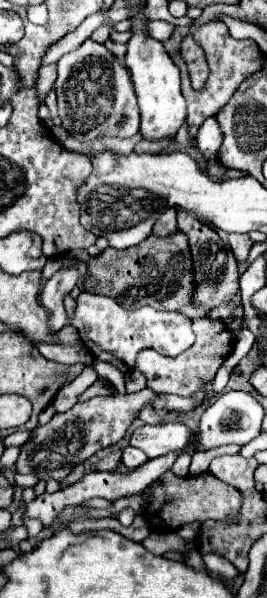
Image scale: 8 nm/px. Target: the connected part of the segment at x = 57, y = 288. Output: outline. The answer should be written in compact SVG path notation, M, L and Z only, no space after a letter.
M78 260L74 268L70 268L70 270L58 270L46 282L46 286L44 286L42 294L40 294L40 304L50 314L50 322L48 322L50 334L58 334L58 330L62 330L68 324L68 316L66 316L62 298L64 298L64 294L68 294L76 286L78 278L84 272L86 272L86 264L82 260Z

